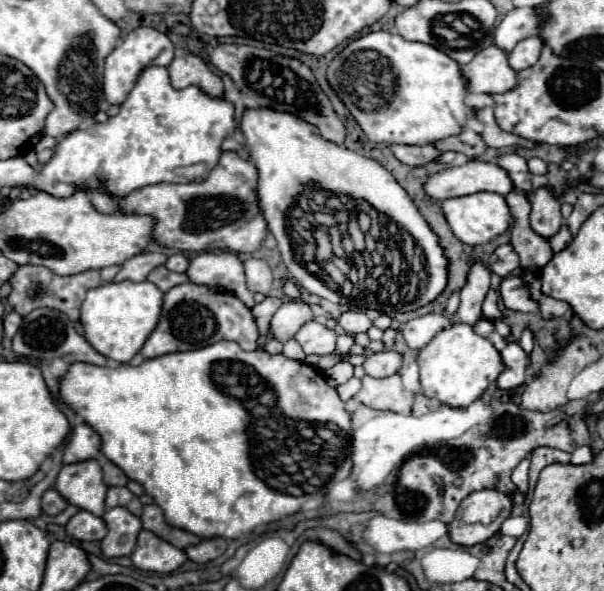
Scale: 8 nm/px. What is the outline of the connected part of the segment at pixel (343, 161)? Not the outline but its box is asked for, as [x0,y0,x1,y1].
[240,109,448,315]

